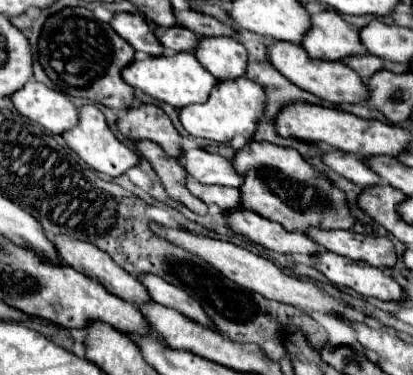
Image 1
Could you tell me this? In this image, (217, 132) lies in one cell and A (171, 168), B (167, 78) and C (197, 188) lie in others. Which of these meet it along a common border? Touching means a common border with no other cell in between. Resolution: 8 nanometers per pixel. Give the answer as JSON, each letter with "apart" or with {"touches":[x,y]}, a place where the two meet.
{"A":"apart","B":{"touches":[203,102]},"C":"apart"}

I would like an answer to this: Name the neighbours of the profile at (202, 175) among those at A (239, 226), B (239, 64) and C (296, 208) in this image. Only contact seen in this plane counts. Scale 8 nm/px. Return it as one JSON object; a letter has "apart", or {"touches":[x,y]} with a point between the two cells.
{"A":"apart","B":"apart","C":{"touches":[239,173]}}

